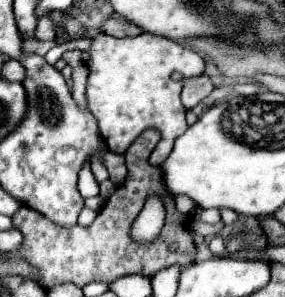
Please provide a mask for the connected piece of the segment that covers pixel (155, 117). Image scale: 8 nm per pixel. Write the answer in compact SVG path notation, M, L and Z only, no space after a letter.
M148 32L138 36L128 36L128 38L112 38L108 34L98 34L98 36L94 36L90 56L92 56L92 62L88 66L90 74L88 74L88 88L86 88L88 106L90 106L90 112L94 114L94 118L98 120L98 128L100 128L100 134L102 134L108 150L116 152L116 154L124 154L128 150L128 146L138 138L138 134L142 134L148 128L156 128L162 138L150 156L150 164L160 166L172 152L174 140L188 130L186 108L180 102L180 90L182 90L184 78L204 74L202 56L192 50L182 48L175 41Z

